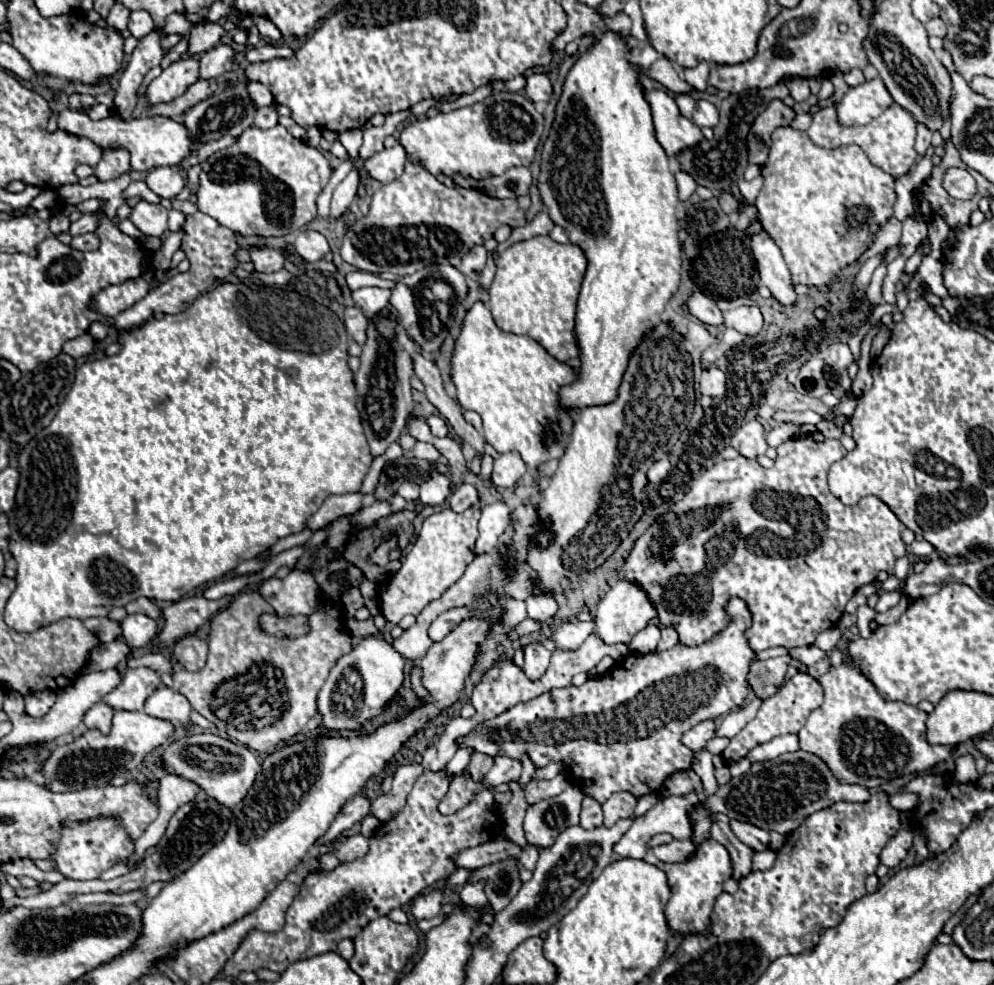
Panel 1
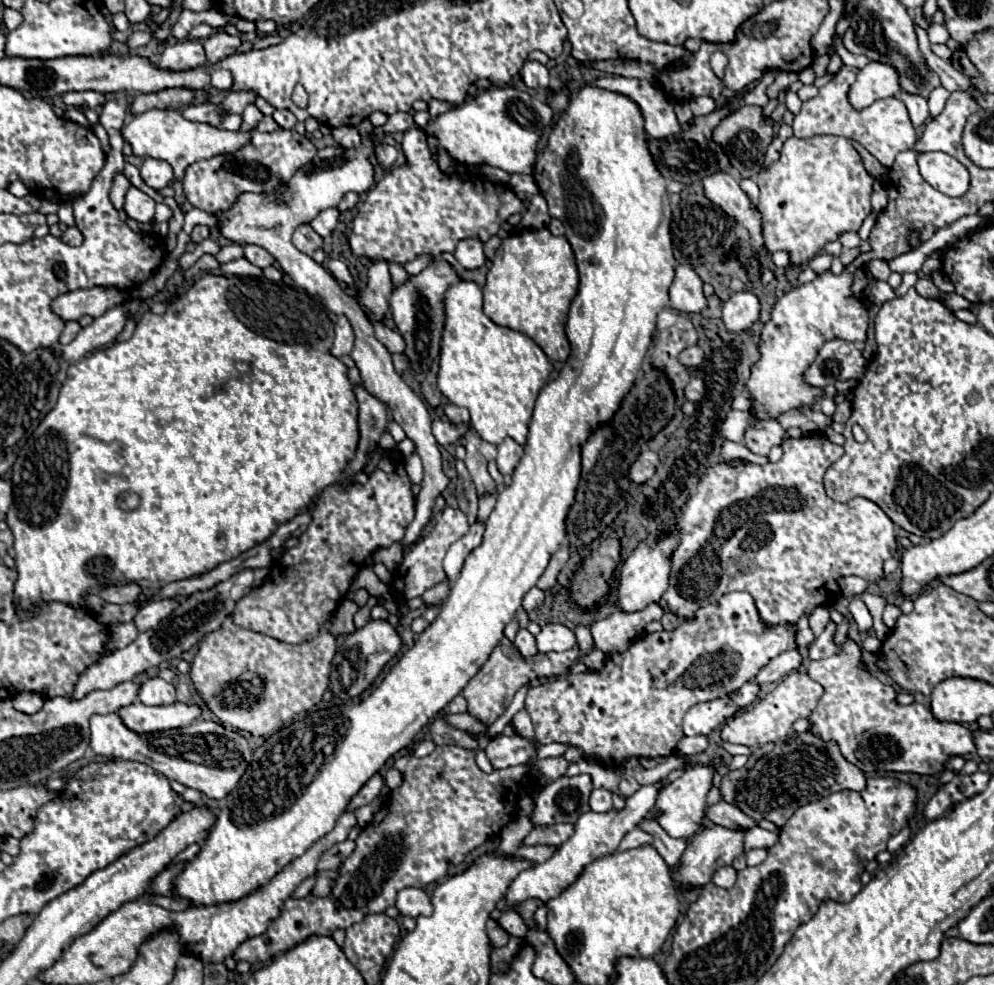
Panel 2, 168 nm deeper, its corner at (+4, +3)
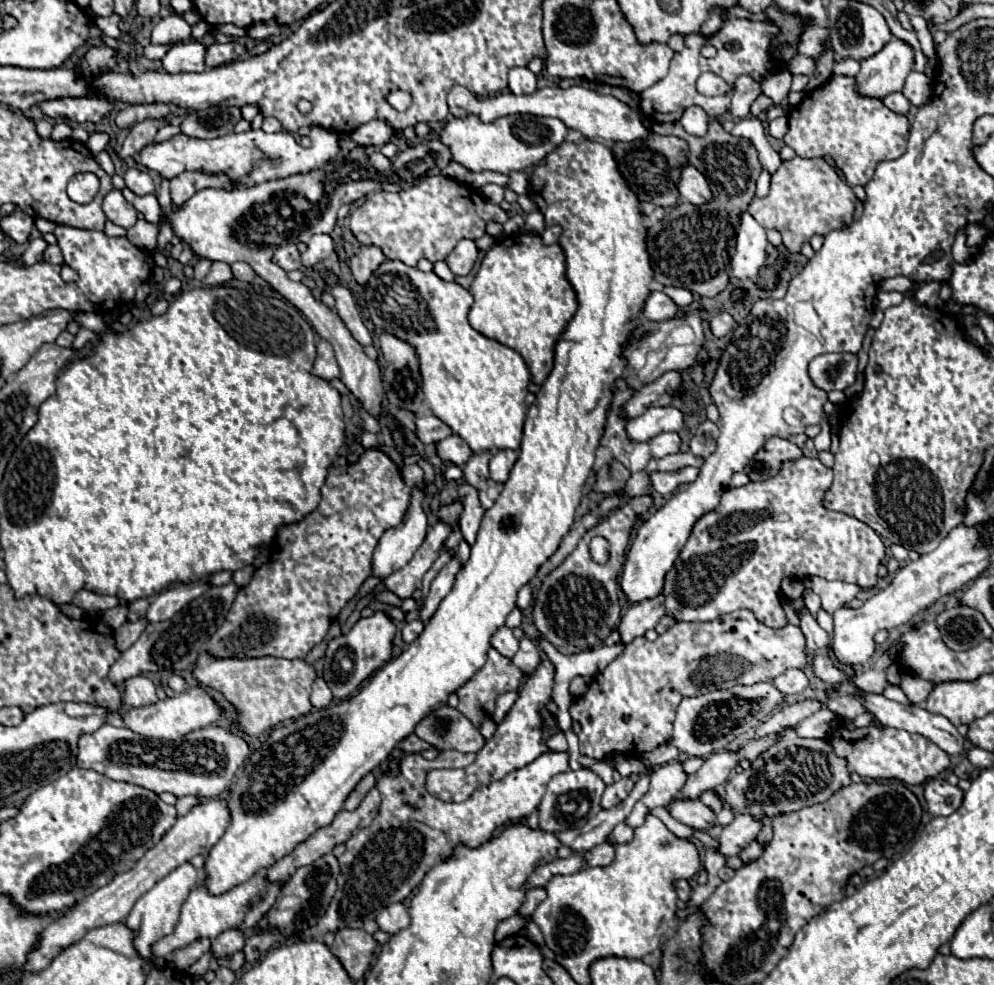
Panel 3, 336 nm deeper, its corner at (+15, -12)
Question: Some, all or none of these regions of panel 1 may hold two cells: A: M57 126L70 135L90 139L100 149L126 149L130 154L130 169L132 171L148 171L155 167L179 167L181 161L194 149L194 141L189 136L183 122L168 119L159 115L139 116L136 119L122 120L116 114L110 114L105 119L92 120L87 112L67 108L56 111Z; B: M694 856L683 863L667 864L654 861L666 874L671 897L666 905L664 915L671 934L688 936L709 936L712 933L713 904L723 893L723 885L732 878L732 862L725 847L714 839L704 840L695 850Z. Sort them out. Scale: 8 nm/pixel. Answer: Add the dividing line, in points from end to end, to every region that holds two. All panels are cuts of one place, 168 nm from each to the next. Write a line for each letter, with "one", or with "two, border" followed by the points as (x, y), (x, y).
A: one
B: one

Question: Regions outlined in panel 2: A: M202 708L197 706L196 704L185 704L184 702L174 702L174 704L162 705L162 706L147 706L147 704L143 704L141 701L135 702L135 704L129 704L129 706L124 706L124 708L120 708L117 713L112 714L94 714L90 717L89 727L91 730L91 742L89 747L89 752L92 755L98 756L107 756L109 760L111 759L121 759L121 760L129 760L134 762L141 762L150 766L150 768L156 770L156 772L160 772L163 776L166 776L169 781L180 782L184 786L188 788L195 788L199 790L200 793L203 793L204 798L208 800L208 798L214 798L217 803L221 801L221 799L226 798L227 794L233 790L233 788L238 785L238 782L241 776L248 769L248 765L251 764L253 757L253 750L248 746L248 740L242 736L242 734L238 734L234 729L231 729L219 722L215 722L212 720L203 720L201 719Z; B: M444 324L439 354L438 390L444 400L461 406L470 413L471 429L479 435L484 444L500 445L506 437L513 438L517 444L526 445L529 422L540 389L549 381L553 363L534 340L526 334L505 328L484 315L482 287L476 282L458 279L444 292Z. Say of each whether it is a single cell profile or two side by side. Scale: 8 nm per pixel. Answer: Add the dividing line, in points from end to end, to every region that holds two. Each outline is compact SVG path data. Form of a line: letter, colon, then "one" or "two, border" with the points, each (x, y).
A: two, border (117, 712), (117, 715), (127, 727), (139, 733), (181, 727), (198, 718), (200, 719)
B: one

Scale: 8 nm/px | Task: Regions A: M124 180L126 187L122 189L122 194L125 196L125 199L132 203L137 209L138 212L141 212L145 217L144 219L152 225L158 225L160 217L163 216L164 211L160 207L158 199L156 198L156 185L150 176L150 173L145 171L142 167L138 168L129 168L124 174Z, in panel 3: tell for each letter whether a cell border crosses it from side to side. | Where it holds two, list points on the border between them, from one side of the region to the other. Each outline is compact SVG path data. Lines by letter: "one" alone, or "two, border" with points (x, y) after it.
A: two, border (126, 187), (138, 196), (149, 193), (155, 194)

